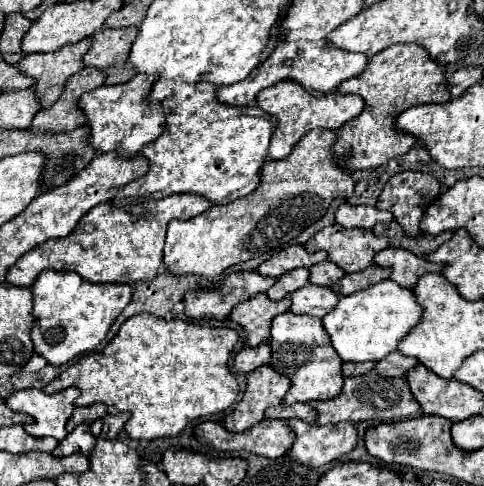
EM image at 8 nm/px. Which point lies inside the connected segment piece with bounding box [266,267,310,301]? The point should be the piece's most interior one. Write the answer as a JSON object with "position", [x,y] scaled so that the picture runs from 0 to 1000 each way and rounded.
{"position":[614,572]}

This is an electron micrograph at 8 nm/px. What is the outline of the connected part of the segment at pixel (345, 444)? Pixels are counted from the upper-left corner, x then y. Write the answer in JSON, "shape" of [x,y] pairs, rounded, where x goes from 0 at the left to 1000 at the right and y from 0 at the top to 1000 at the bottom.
{"shape":[[[595,862],[595,874],[612,891],[599,932],[616,953],[636,961],[665,961],[736,920],[740,887],[719,866],[665,879],[636,874],[620,862]]]}

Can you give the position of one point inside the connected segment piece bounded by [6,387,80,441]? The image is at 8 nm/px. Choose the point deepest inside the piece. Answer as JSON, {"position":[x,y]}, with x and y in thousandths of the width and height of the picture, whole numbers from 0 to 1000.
{"position":[105,848]}

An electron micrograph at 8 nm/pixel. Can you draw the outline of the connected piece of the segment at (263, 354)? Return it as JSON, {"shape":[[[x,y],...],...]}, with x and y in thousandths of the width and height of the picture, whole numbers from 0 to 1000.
{"shape":[[[554,706],[533,714],[504,714],[496,726],[488,726],[483,755],[500,767],[517,767],[537,751],[558,747],[558,739],[562,739],[562,714],[554,714]]]}

